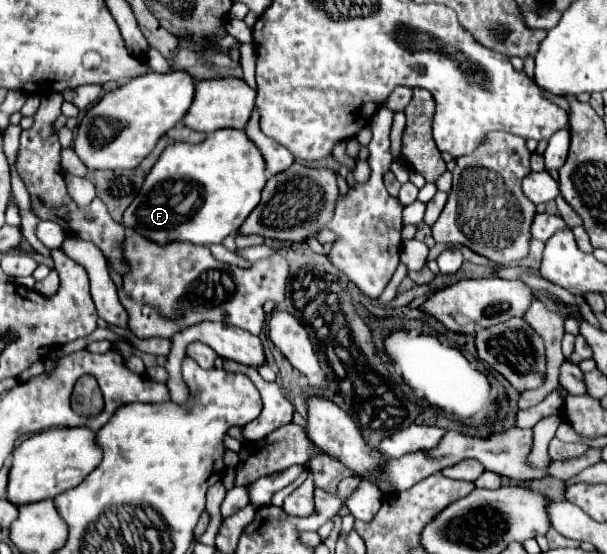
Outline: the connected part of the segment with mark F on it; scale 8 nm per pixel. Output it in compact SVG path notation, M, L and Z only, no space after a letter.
M219 129L197 145L171 143L123 213L123 225L155 243L221 243L227 235L235 233L257 207L265 181L267 175L261 151L241 129Z

